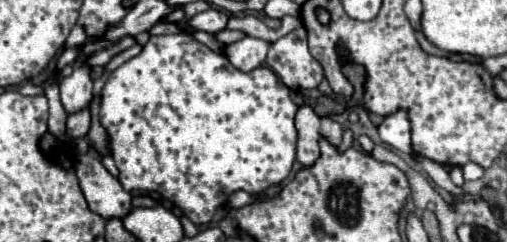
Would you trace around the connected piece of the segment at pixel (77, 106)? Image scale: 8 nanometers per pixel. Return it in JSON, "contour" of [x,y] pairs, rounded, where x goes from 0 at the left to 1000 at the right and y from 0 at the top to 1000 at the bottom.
{"contour":[[[160,231],[144,264],[144,306],[132,322],[120,322],[116,380],[120,380],[120,430],[132,471],[148,471],[156,455],[168,455],[183,405],[183,339],[176,314],[176,281],[160,273],[168,231]]]}

